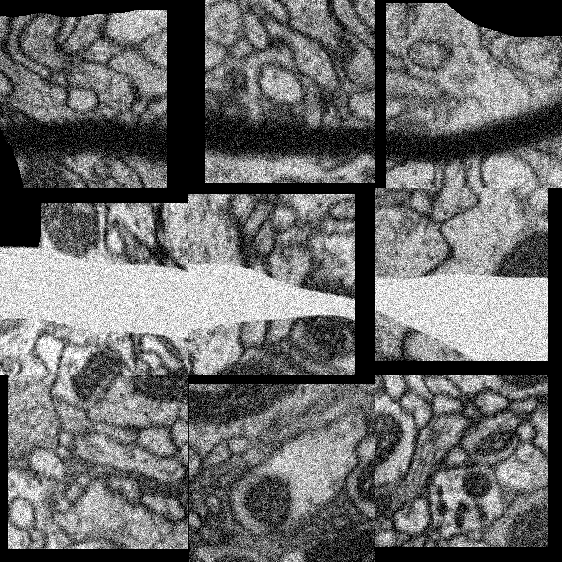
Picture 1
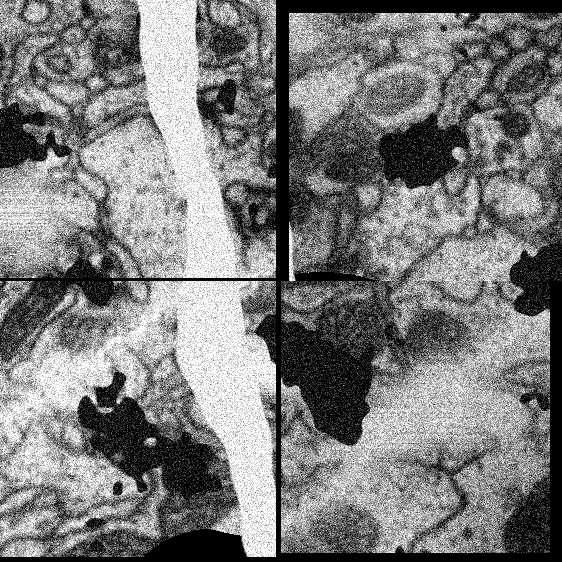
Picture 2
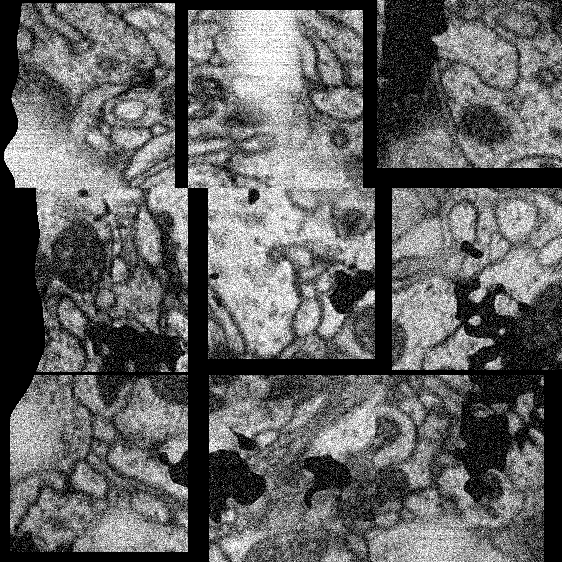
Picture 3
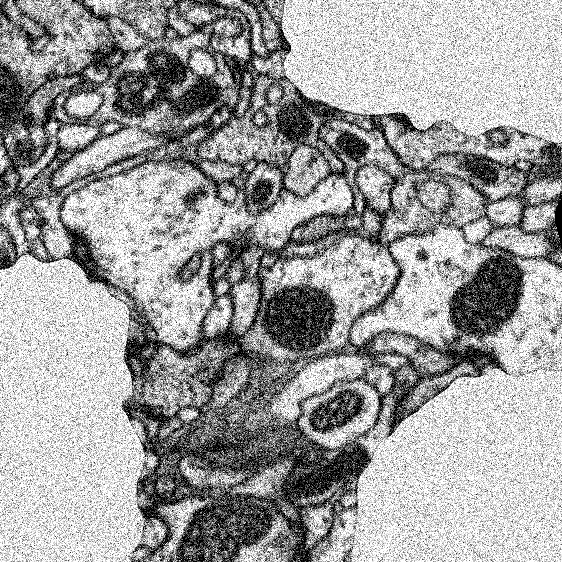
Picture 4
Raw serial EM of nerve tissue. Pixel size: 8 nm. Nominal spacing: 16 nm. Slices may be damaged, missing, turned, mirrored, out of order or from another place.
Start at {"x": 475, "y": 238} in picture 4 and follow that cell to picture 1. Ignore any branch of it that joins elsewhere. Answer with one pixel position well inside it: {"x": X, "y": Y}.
{"x": 538, "y": 203}

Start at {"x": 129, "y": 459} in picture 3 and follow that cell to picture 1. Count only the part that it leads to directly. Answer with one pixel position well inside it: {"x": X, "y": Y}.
{"x": 93, "y": 448}

